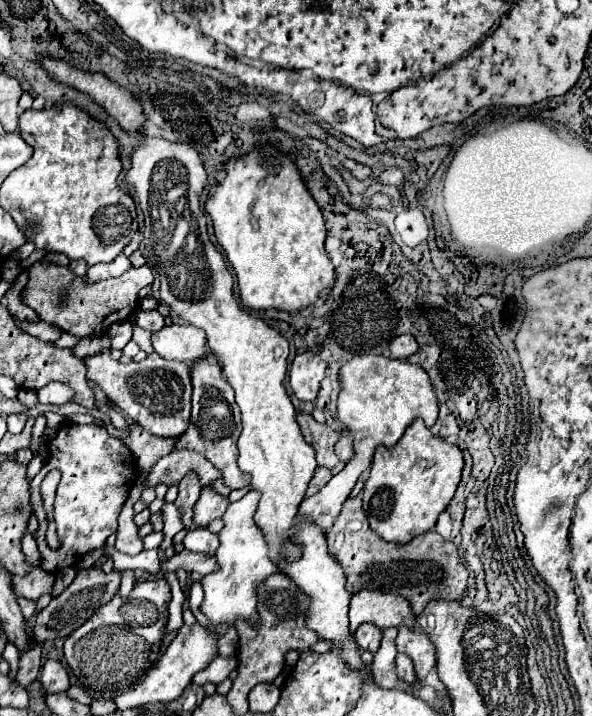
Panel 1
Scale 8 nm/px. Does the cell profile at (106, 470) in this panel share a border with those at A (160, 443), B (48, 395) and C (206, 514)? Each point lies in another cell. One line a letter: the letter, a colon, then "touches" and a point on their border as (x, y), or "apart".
A: touches (131, 454)
B: apart
C: apart

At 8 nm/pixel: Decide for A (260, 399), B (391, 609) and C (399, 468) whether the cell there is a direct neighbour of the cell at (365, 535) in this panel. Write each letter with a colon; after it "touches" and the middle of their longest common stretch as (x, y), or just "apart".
A: touches (338, 563)
B: touches (391, 592)
C: touches (380, 535)

